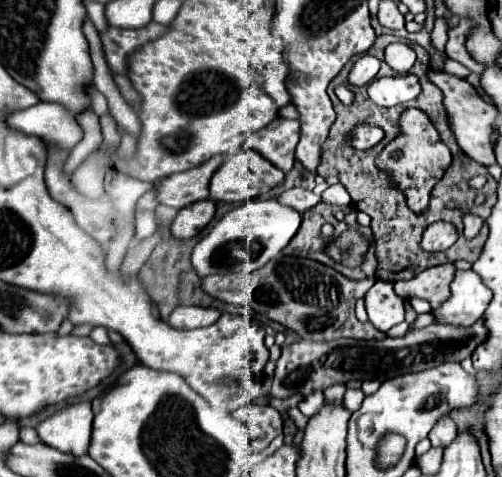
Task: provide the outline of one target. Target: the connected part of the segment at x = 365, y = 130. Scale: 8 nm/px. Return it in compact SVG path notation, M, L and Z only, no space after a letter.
M357 124L349 138L347 138L347 144L353 146L355 150L369 150L373 148L379 140L383 138L383 130L377 128L377 126L371 126L371 124Z

